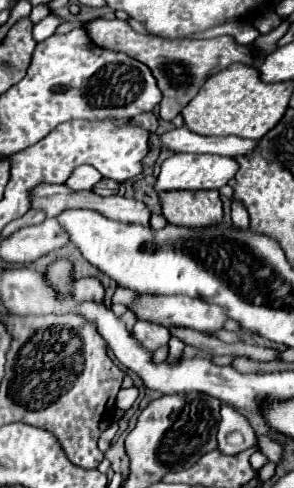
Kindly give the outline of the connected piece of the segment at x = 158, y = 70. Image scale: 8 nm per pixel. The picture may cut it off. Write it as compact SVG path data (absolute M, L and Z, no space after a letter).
M96 18L86 24L86 30L96 46L122 50L132 58L144 62L154 72L154 78L158 80L158 88L162 90L164 96L160 102L162 120L174 120L214 72L236 62L248 66L254 66L258 62L256 52L250 46L242 46L234 42L232 36L218 36L210 40L166 40L150 34L138 34L128 26L128 22L118 18L112 20Z

